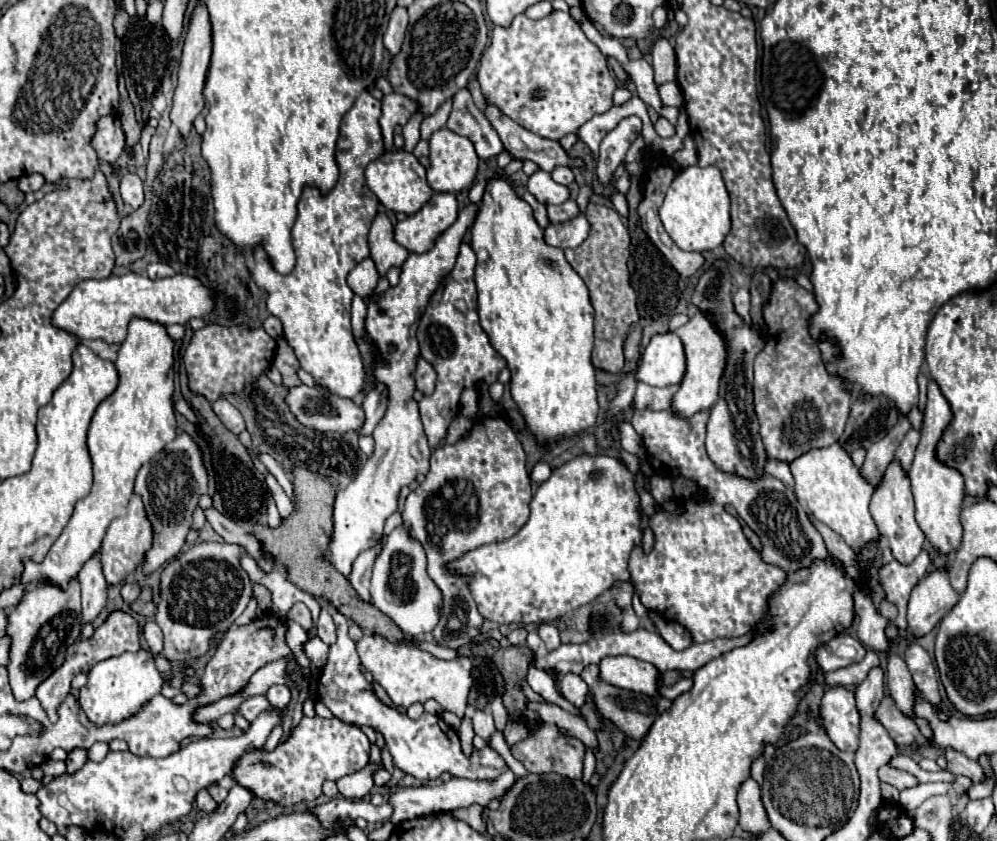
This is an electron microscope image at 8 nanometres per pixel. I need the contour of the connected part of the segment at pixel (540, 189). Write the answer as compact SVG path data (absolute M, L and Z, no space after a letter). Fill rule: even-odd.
M541 169L529 177L527 191L535 195L535 199L541 201L543 205L559 205L569 199L569 187L555 183L551 175Z

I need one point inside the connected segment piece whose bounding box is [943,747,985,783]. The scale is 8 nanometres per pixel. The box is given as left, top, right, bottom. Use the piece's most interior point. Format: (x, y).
(959, 764)

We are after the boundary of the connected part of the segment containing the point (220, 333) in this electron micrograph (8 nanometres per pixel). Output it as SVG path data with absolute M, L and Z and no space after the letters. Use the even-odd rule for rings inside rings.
M205 325L195 331L191 343L183 355L183 363L189 375L189 385L195 393L201 393L209 401L221 395L241 391L247 383L255 381L269 365L275 353L275 339L271 339L265 329L245 329L241 327L221 327Z

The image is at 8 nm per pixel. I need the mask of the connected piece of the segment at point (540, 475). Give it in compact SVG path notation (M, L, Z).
M537 463L533 469L531 469L531 481L535 483L543 483L547 481L551 475L551 467L547 463Z

